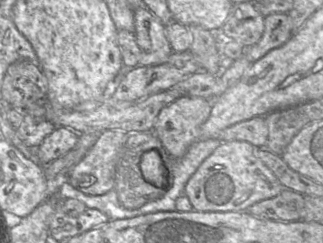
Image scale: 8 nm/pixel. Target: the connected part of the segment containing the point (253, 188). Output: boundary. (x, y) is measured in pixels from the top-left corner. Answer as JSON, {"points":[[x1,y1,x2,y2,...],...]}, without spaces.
{"points":[[247,141,221,142,185,186,185,195,193,209,198,212,247,211,255,203,279,195,285,188,260,160,258,148]]}

